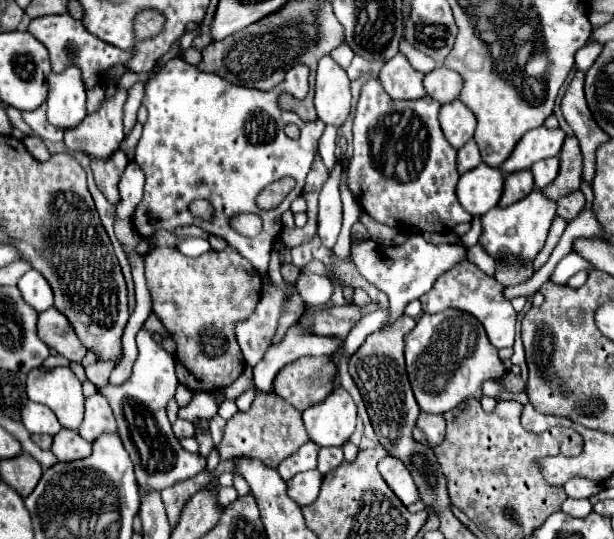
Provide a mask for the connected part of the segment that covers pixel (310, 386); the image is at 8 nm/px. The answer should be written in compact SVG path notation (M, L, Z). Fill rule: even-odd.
M304 356L278 372L274 392L304 412L330 394L334 374L336 364L330 356Z

